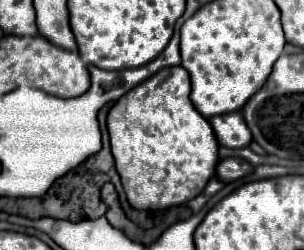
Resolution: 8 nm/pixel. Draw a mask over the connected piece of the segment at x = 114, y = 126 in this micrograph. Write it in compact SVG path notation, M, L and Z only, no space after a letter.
M170 66L170 68L164 68L160 70L158 74L154 74L152 78L148 78L146 82L138 84L136 88L132 88L128 94L124 94L112 108L110 108L110 114L108 114L108 132L110 132L110 144L112 144L112 154L114 154L114 160L116 160L116 170L122 178L122 186L124 186L124 192L126 192L126 198L130 202L132 208L136 210L164 210L164 208L170 208L170 206L178 206L178 204L184 204L192 198L196 198L208 184L208 180L216 174L216 164L218 164L218 140L216 140L216 134L210 126L210 122L200 116L200 112L194 108L192 100L190 100L190 76L188 72L182 68L182 66Z

